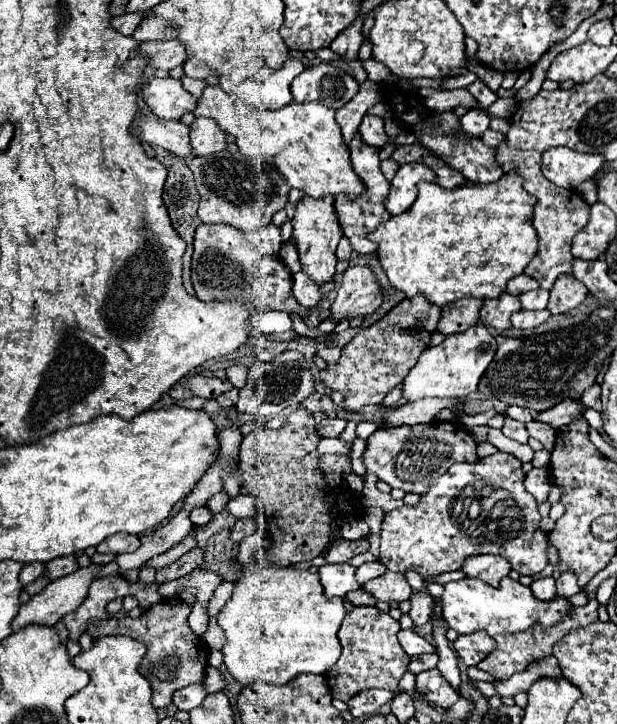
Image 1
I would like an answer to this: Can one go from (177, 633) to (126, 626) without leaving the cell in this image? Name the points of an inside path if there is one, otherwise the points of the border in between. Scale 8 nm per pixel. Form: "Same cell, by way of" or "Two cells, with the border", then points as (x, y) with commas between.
Same cell, by way of (175, 624), (149, 635)

